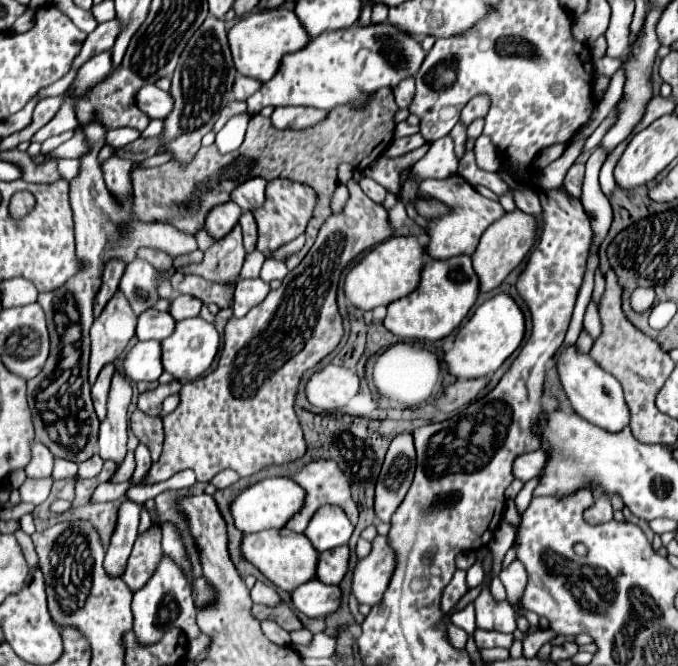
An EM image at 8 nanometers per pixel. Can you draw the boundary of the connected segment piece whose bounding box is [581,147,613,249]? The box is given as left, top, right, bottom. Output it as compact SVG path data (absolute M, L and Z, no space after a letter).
M597 147L591 153L591 157L587 161L587 171L585 171L585 179L583 179L583 193L581 193L581 203L591 219L595 249L599 249L601 241L605 239L605 235L611 227L611 217L613 217L611 205L599 187L599 171L601 171L605 159L607 157L603 155L601 147Z

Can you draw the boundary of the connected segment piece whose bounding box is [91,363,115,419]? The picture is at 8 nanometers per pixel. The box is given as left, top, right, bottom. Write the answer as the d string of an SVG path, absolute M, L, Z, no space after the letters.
M113 363L105 365L103 371L99 373L93 389L91 389L93 405L95 405L95 411L97 411L97 417L99 417L99 419L105 419L105 415L107 415L107 397L109 397L109 385L111 385L113 373L115 373Z

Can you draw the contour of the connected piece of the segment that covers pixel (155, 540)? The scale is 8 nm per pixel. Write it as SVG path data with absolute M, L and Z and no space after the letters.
M155 525L147 533L139 535L133 547L133 553L127 561L127 569L123 573L123 581L131 591L137 591L147 583L147 579L155 573L161 551L161 527Z

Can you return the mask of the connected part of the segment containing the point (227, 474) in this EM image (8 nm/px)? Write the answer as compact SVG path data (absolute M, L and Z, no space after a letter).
M223 469L223 471L219 471L219 475L215 475L215 479L213 479L211 483L213 483L217 489L225 489L225 487L233 485L237 479L239 479L239 475L237 475L235 471Z

